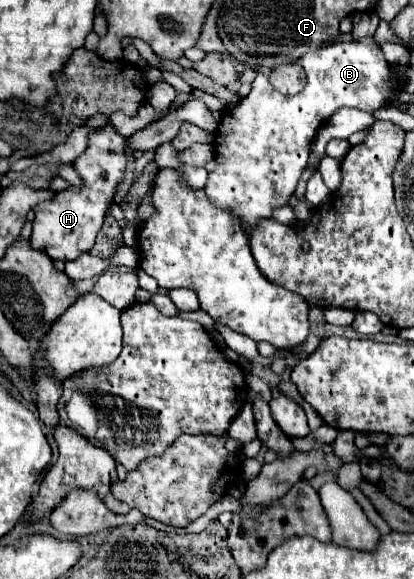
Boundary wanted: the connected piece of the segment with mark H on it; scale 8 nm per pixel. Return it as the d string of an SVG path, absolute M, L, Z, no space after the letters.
M101 127L89 137L89 147L73 163L75 171L85 181L83 187L69 187L53 197L53 201L43 201L33 207L33 235L29 245L37 251L47 253L51 259L73 261L83 253L89 253L95 245L95 237L103 225L105 213L113 201L113 193L125 173L125 137L113 131L113 127Z

